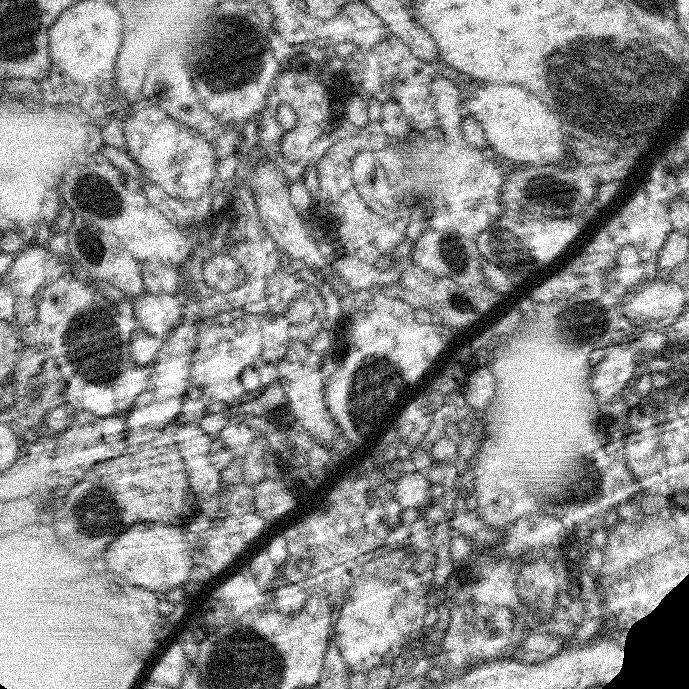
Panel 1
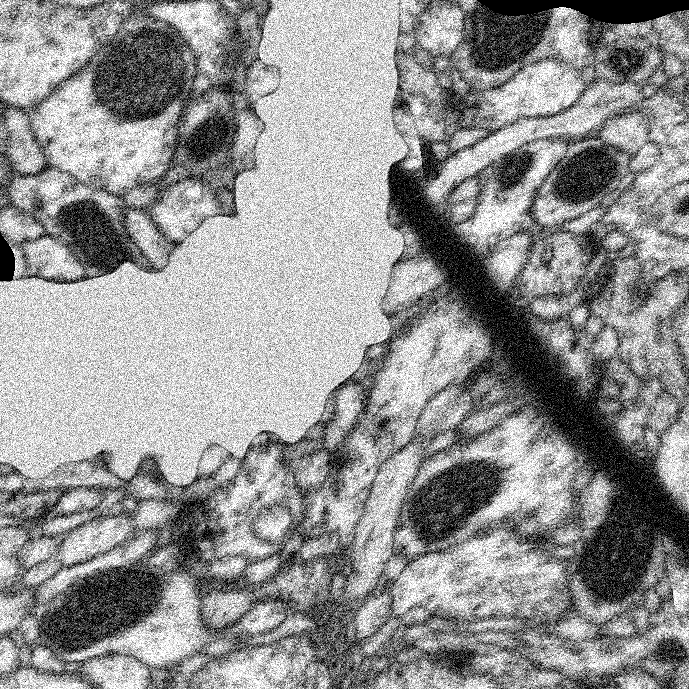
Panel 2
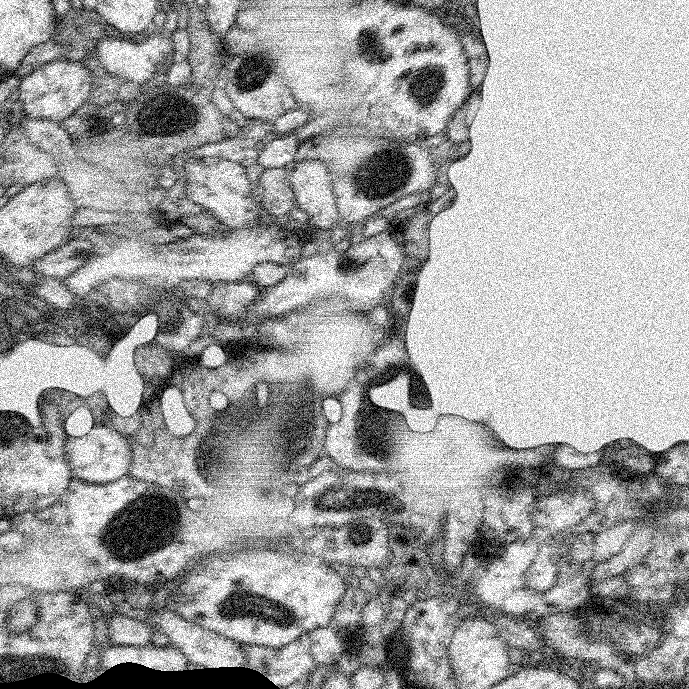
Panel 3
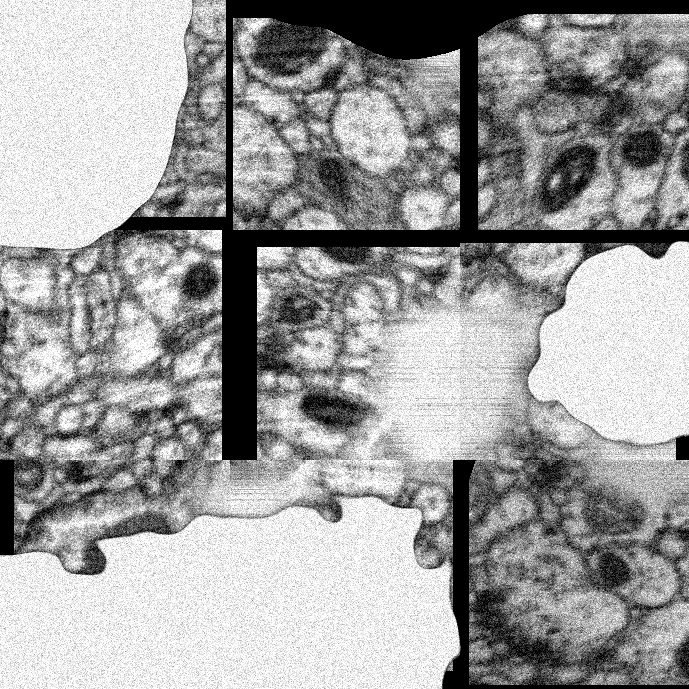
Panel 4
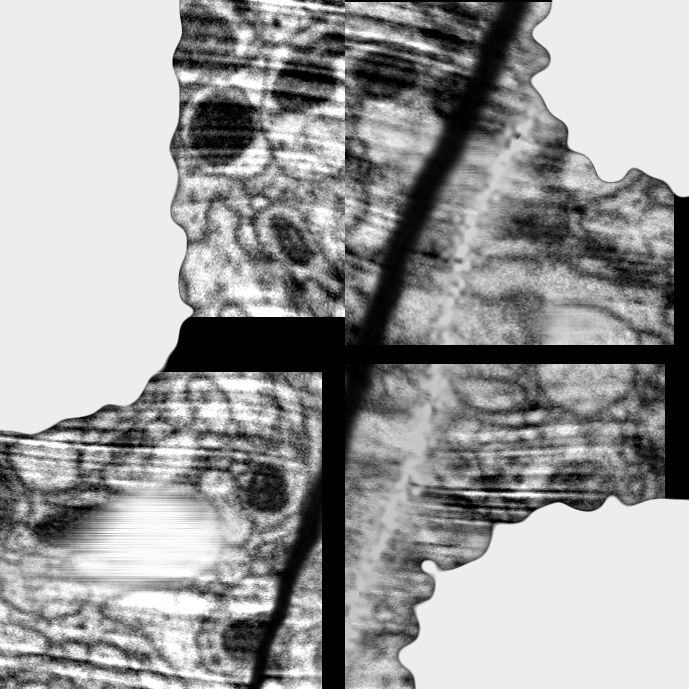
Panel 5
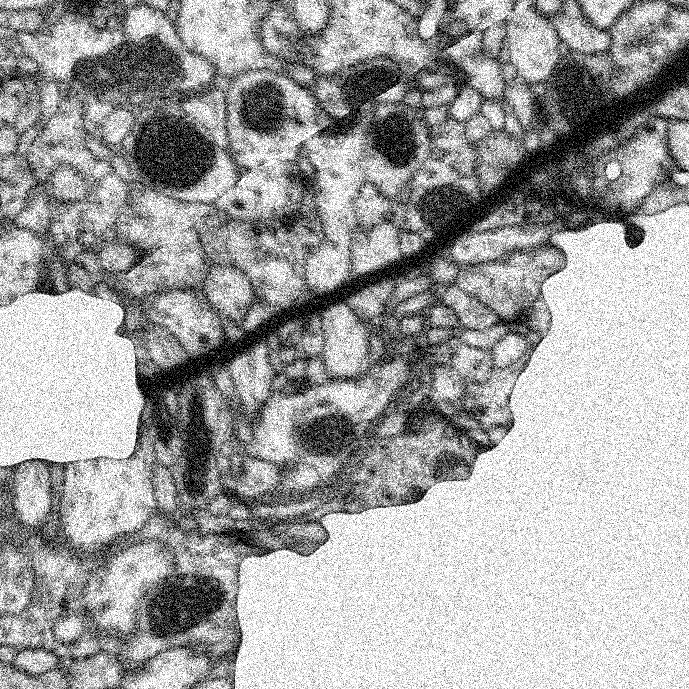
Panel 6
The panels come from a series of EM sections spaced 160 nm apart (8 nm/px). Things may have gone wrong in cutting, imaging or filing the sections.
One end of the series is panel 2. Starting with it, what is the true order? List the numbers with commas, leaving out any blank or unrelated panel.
2, 1, 6, 5, 4, 3

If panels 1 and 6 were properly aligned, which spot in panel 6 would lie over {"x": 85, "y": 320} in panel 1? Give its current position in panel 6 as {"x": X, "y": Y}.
{"x": 443, "y": 184}

